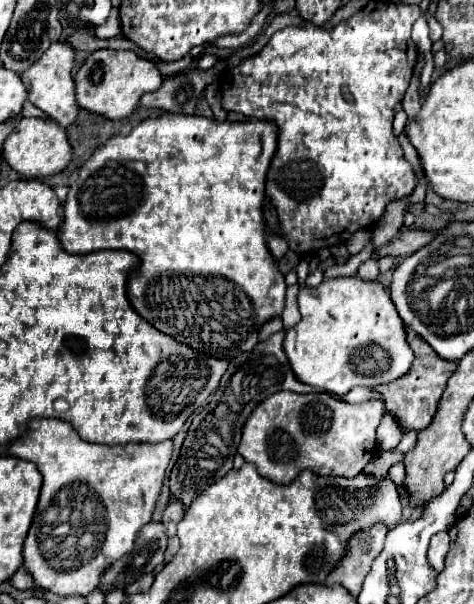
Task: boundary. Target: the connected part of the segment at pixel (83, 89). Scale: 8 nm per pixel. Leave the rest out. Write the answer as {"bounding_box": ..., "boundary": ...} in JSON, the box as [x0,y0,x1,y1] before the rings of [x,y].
{"bounding_box":[75,49,163,119],"boundary":[[[99,49],[93,51],[83,65],[75,73],[75,99],[77,107],[87,109],[105,119],[125,119],[129,117],[143,93],[157,91],[163,83],[161,73],[155,63],[135,55],[133,51],[115,51],[115,49]]]}

